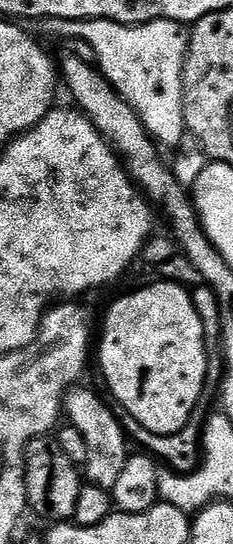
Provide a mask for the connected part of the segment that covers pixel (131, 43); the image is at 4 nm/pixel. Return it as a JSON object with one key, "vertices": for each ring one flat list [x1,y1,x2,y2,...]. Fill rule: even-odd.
{"vertices":[[47,16,36,21,35,28,37,28,36,35,42,39,51,38,64,42,73,38,89,42,97,54,96,65,99,70,117,92,133,106,135,113,145,125,148,135,165,148,182,145,181,140,187,134,184,118,183,70,190,44,190,29,186,25,172,20,154,20,147,24,128,25,117,23,115,20,71,20]]}

